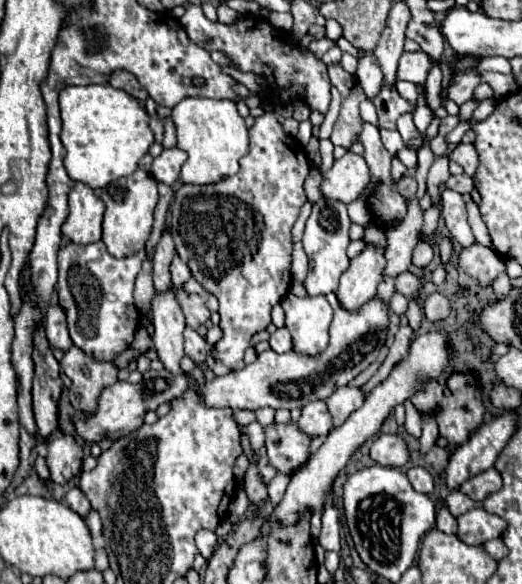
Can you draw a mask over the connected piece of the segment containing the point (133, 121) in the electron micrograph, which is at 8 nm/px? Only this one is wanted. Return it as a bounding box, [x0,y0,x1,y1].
[58,85,154,189]

